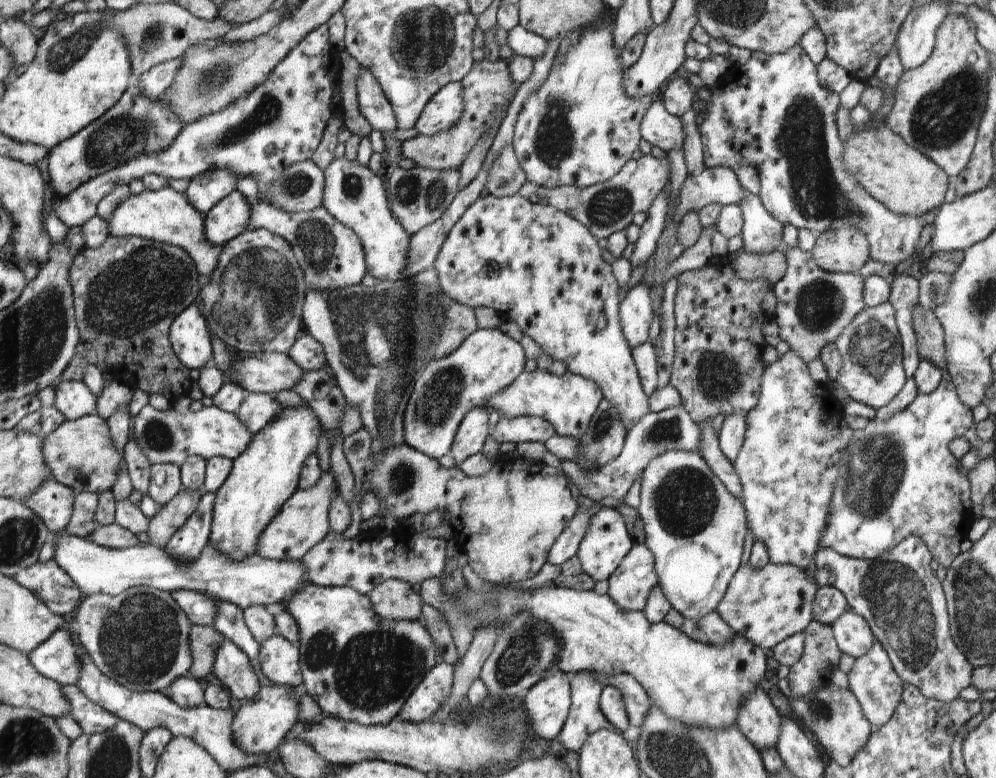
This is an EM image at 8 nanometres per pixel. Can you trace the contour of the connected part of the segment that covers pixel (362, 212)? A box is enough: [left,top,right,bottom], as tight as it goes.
[323,157,409,280]

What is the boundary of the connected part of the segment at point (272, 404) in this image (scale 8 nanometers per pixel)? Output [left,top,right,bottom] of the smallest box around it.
[236,393,281,434]

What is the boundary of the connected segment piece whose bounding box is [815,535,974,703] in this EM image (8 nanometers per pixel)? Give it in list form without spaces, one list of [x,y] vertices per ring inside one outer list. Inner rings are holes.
[[[918,535],[905,536],[890,551],[883,552],[874,560],[855,559],[838,554],[831,548],[820,547],[815,554],[815,581],[819,587],[834,586],[842,592],[851,610],[868,623],[870,630],[889,656],[894,672],[903,680],[917,686],[927,699],[951,703],[960,691],[971,684],[973,666],[964,653],[953,643],[949,629],[947,600],[941,582],[930,568],[930,554],[925,542]]]

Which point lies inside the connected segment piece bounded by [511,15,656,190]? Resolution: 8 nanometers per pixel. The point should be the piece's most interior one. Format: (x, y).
(578, 128)

